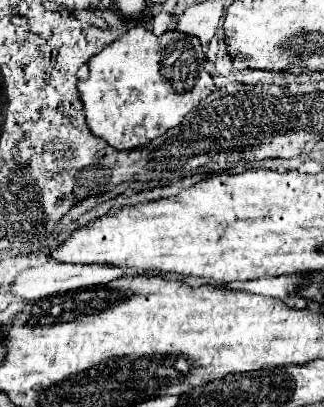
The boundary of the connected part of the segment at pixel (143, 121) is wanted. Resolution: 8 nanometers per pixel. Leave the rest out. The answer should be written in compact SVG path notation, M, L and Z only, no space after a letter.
M133 27L123 33L117 41L109 43L101 53L91 57L89 77L79 81L79 95L85 107L87 125L93 135L105 139L115 149L135 149L147 145L167 129L177 127L183 117L193 111L213 89L213 79L205 71L205 53L197 37L167 31L161 37L153 35L143 27Z

